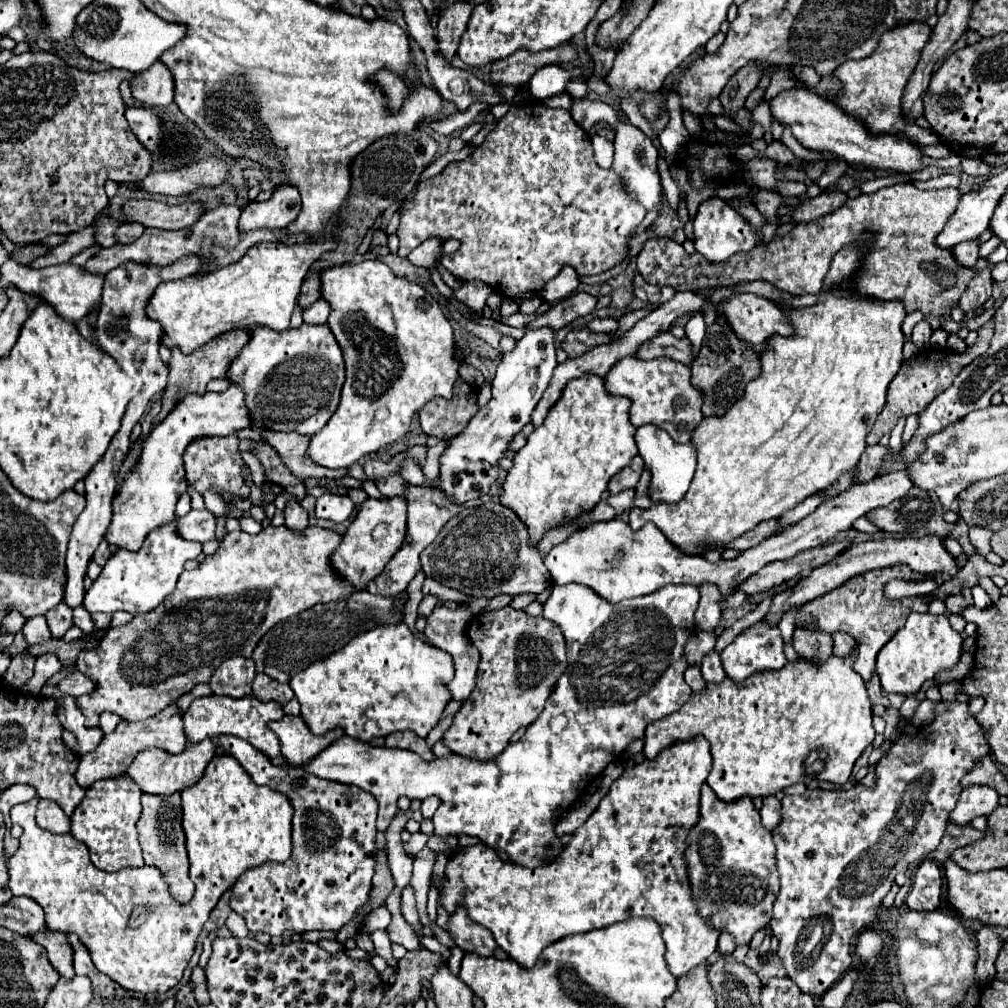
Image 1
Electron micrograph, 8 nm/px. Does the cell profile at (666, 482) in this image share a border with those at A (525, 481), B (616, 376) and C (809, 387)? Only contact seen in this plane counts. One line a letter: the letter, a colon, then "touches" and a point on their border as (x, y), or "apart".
A: touches (635, 441)
B: touches (665, 431)
C: touches (691, 480)

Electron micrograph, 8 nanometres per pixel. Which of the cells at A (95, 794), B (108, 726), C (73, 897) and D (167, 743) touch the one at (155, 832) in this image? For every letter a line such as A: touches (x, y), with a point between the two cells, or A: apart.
A: touches (137, 832)
B: apart
C: touches (188, 860)
D: apart

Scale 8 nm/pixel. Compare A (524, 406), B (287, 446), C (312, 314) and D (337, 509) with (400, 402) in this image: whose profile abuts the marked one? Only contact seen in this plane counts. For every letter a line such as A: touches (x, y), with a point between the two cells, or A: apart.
A: apart
B: touches (318, 463)
C: touches (329, 305)
D: apart

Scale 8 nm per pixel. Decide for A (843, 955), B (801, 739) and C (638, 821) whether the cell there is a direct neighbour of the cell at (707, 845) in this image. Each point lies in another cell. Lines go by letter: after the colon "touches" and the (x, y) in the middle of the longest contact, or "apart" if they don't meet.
A: touches (778, 878)
B: touches (721, 798)
C: touches (686, 865)

